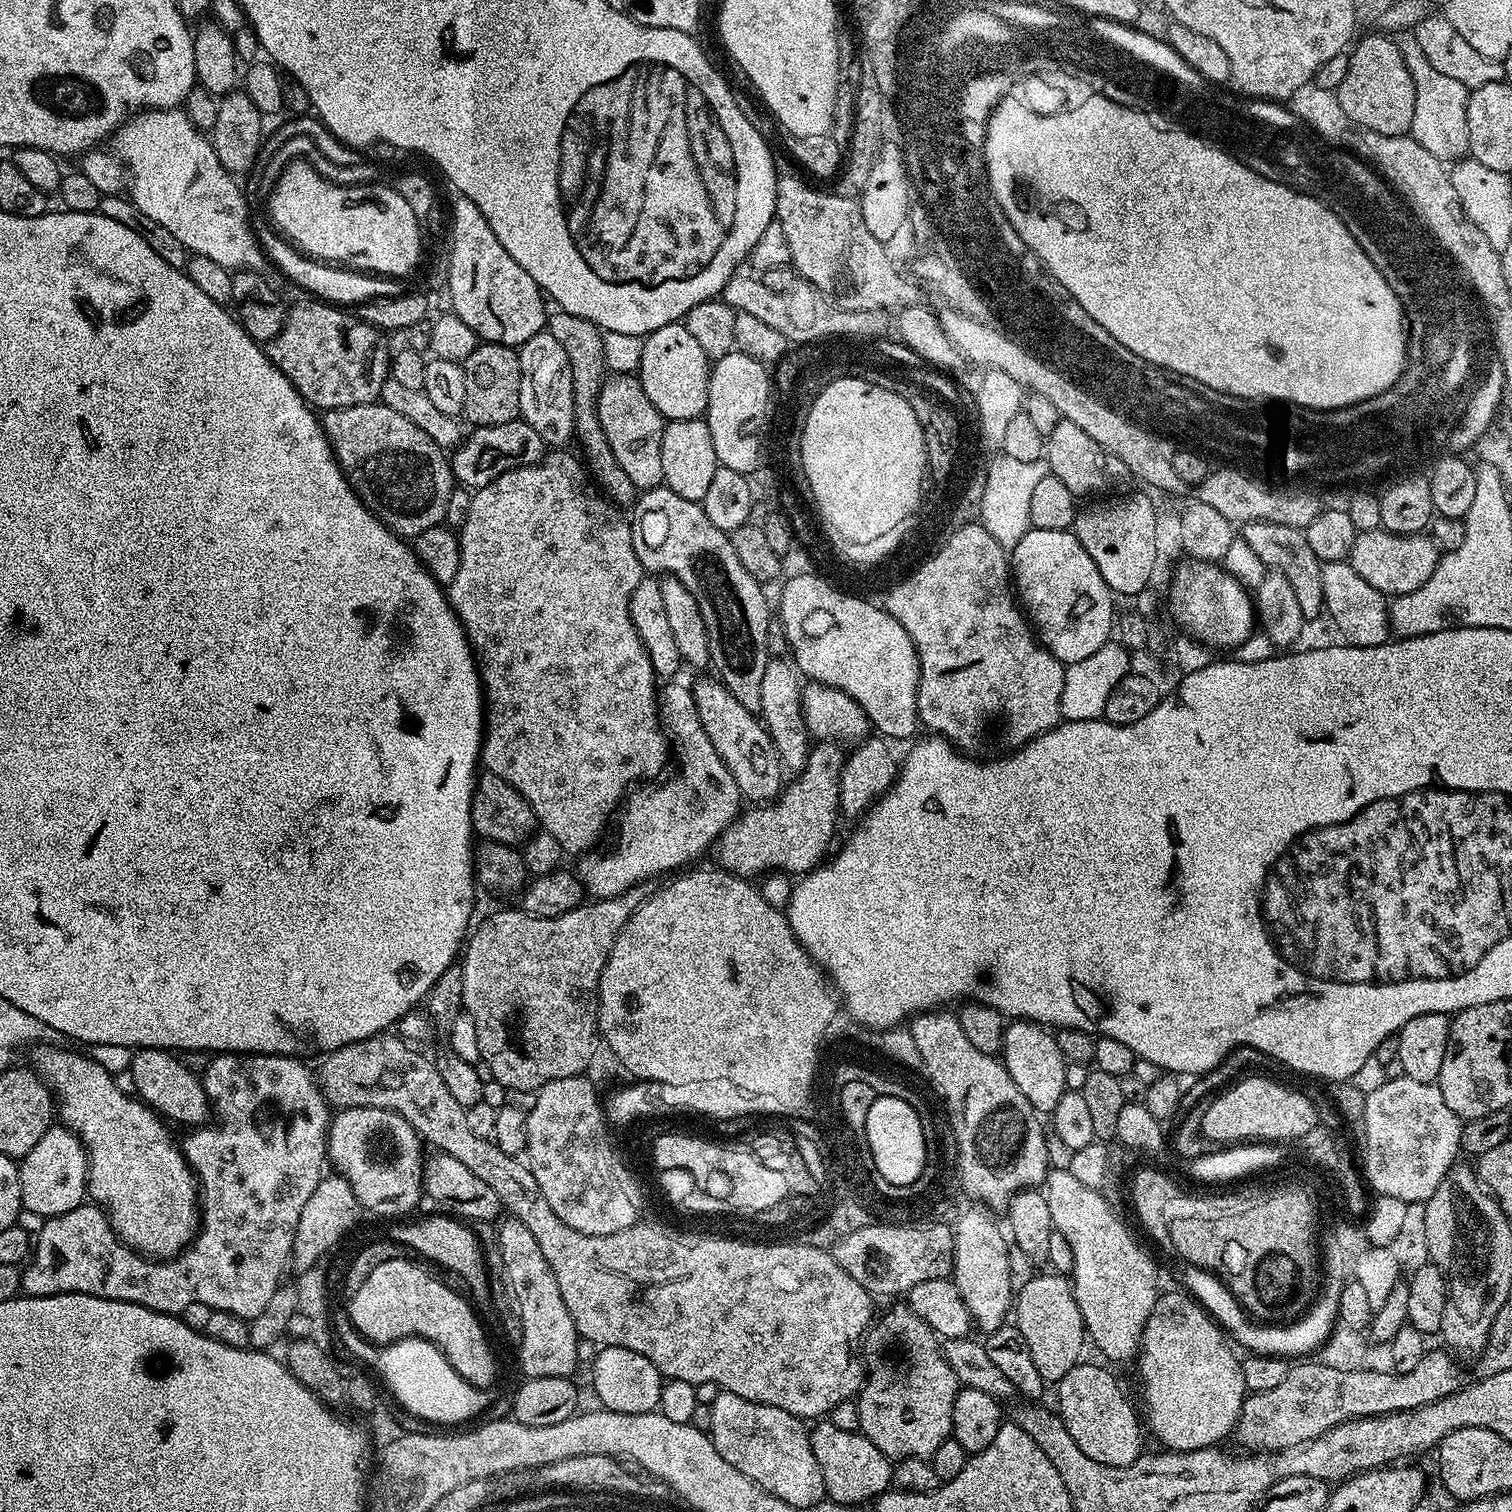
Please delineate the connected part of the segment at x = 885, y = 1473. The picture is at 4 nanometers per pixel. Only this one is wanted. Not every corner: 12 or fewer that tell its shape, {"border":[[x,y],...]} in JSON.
{"border":[[863,1432],[808,1433],[827,1499],[859,1506],[889,1491],[893,1461]]}

